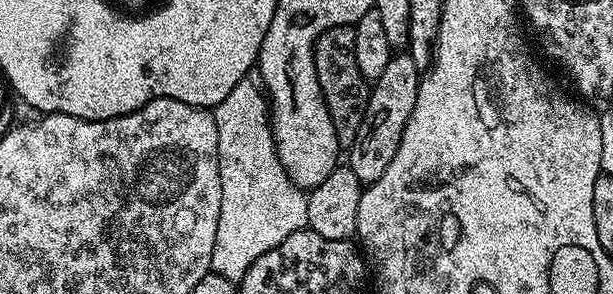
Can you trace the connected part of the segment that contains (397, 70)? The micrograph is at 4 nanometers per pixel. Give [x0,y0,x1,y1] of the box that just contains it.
[346,52,421,184]

